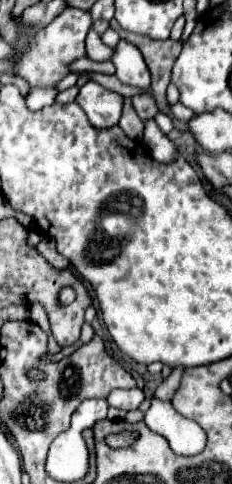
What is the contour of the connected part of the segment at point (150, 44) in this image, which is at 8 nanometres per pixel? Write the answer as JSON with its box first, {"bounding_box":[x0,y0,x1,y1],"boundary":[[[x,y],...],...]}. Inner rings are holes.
{"bounding_box":[110,20,188,132],"boundary":[[[110,20],[110,28],[114,28],[122,40],[134,44],[148,68],[150,68],[150,74],[152,74],[152,96],[160,108],[160,112],[164,112],[166,116],[172,118],[174,122],[174,128],[182,130],[182,132],[188,132],[188,124],[186,122],[180,122],[176,120],[176,116],[172,116],[172,110],[170,110],[170,104],[166,100],[166,88],[170,84],[170,72],[172,72],[172,66],[178,58],[178,52],[182,50],[182,42],[176,42],[176,40],[150,40],[148,36],[138,36],[138,34],[132,34],[132,32],[126,32],[122,28],[118,28],[118,22],[116,20]]]}

